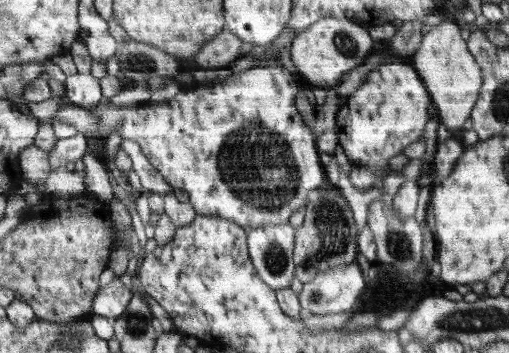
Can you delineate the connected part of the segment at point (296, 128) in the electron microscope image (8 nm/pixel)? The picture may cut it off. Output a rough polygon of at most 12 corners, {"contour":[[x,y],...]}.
{"contour":[[269,45],[224,85],[93,115],[166,188],[244,229],[325,166]]}

